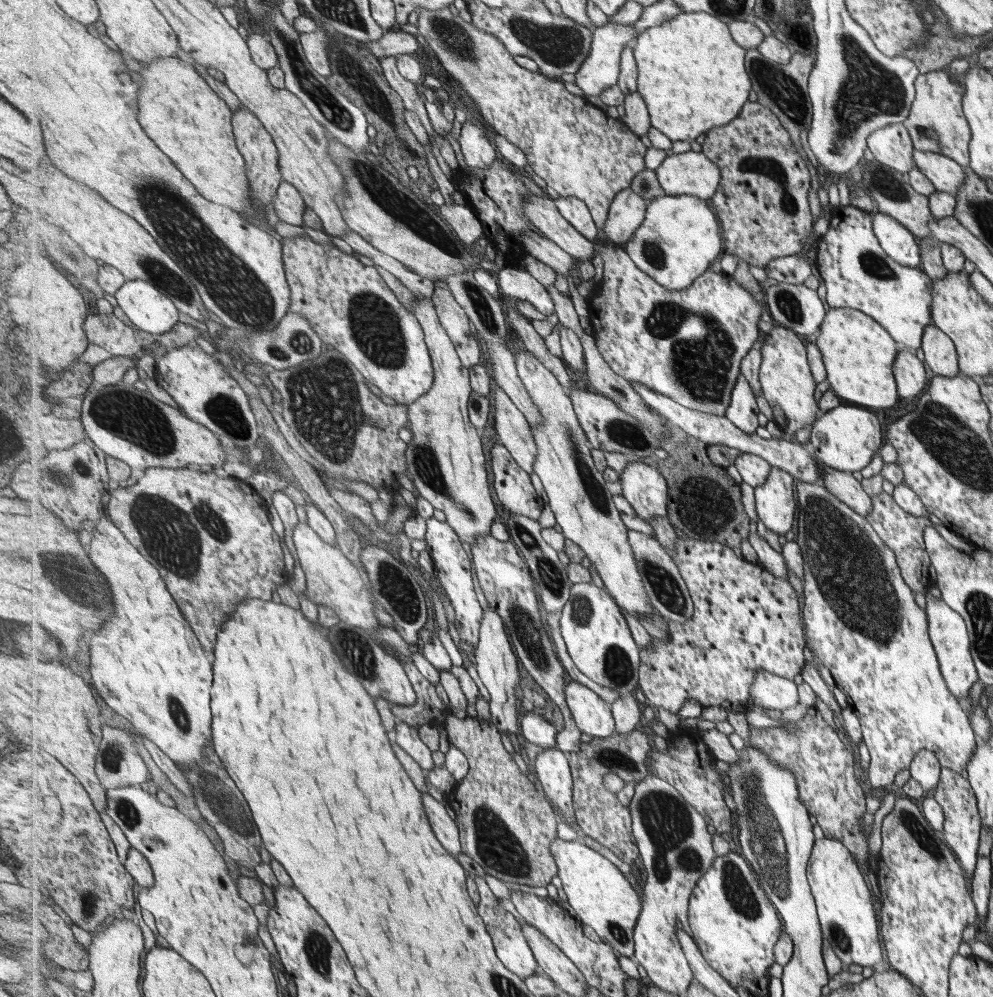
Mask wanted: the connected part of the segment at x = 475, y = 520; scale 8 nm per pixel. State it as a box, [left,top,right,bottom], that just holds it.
[405,294,501,548]

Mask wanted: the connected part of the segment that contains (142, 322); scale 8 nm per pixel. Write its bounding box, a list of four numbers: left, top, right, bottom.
[114,280,180,336]

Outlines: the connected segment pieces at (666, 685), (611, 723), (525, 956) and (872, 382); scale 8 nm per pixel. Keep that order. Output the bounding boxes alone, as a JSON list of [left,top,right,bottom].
[[640,535,807,715],[566,681,617,738],[473,876,541,981],[815,307,900,408]]

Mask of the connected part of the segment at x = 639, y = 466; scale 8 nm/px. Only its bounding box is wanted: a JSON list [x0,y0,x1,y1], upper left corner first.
[622,461,669,525]

